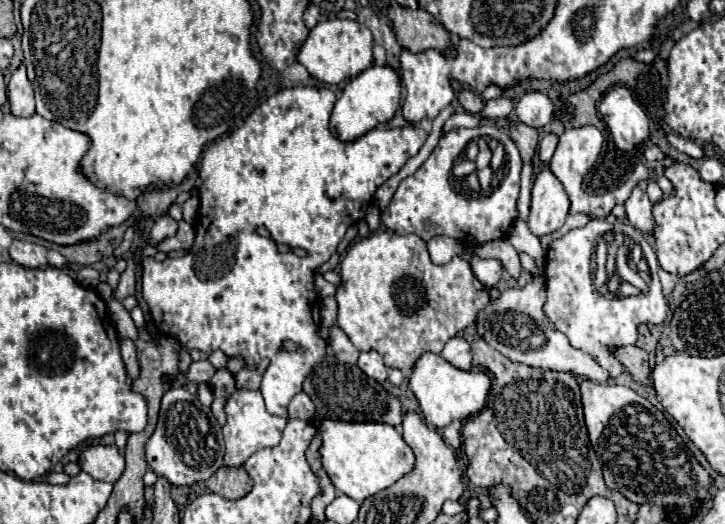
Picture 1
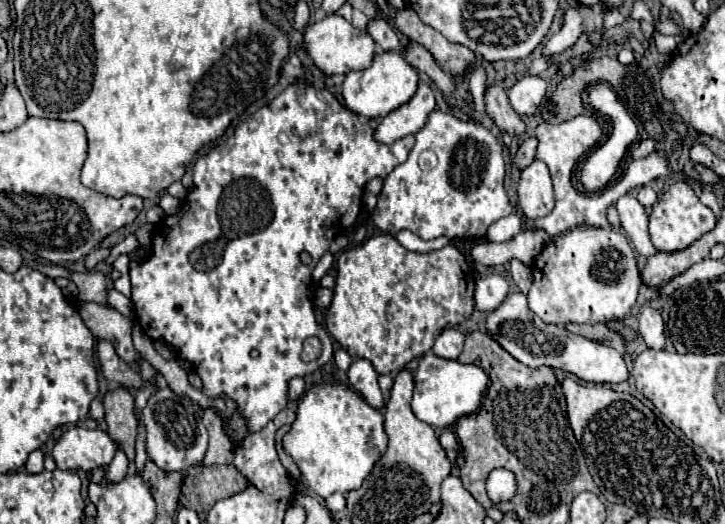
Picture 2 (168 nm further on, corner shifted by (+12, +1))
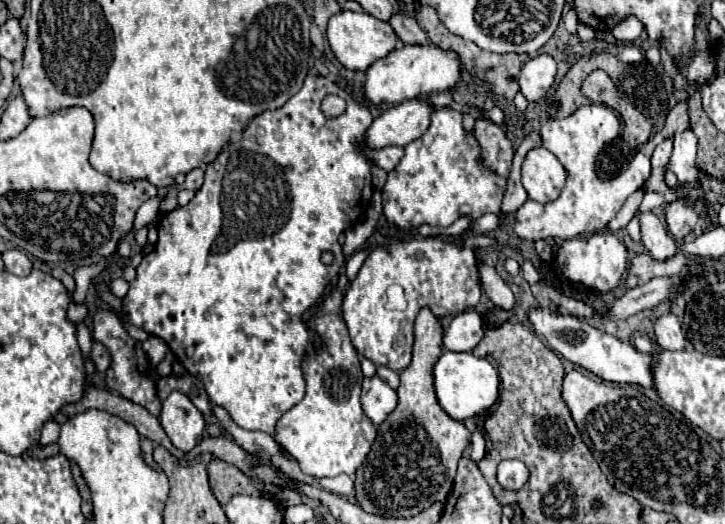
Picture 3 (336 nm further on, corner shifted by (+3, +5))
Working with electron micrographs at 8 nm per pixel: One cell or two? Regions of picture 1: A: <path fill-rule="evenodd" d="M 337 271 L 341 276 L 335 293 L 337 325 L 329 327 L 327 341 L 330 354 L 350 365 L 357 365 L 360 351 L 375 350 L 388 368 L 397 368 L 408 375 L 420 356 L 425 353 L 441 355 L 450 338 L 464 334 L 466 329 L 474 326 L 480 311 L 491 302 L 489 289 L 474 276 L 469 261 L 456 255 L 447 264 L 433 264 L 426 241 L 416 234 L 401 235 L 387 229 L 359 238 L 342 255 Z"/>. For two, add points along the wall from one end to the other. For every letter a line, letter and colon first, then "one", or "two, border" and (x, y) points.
A: two, border (336, 325), (348, 338), (359, 351)

